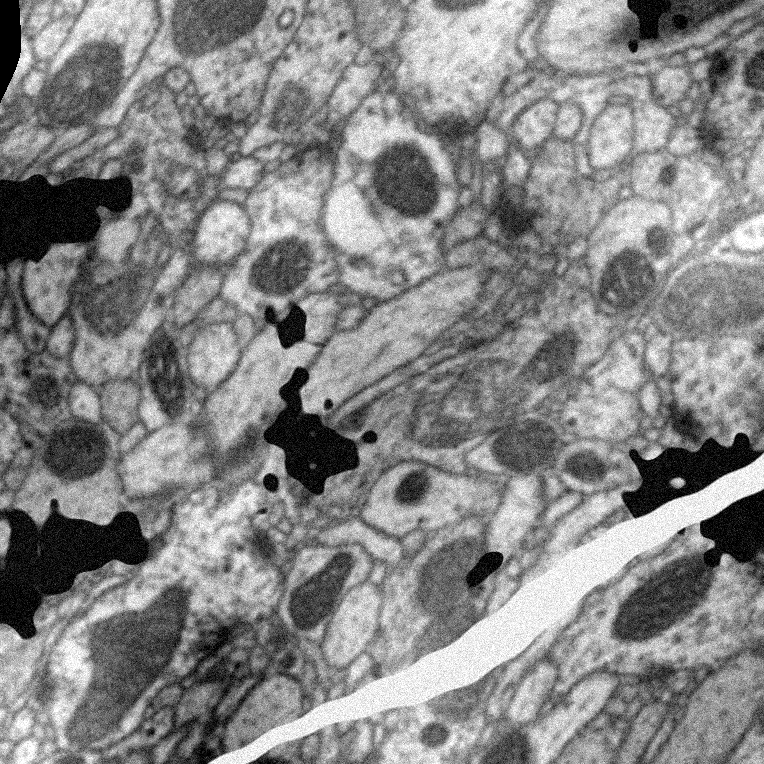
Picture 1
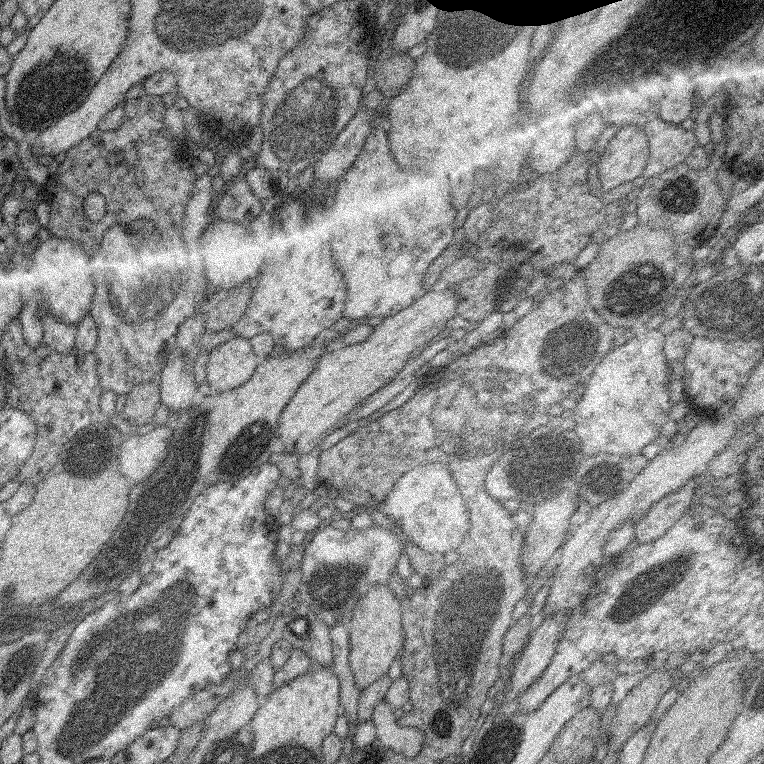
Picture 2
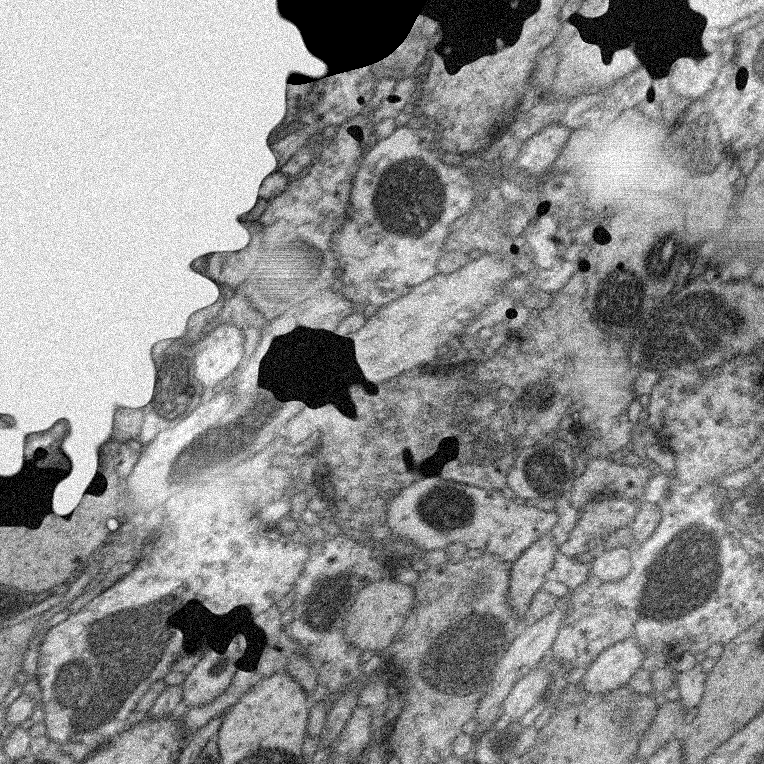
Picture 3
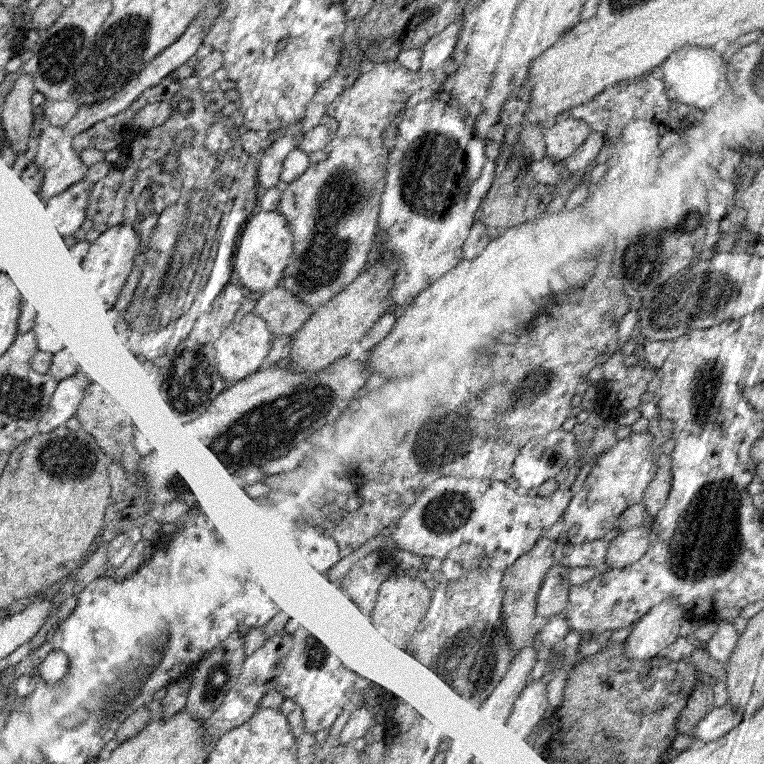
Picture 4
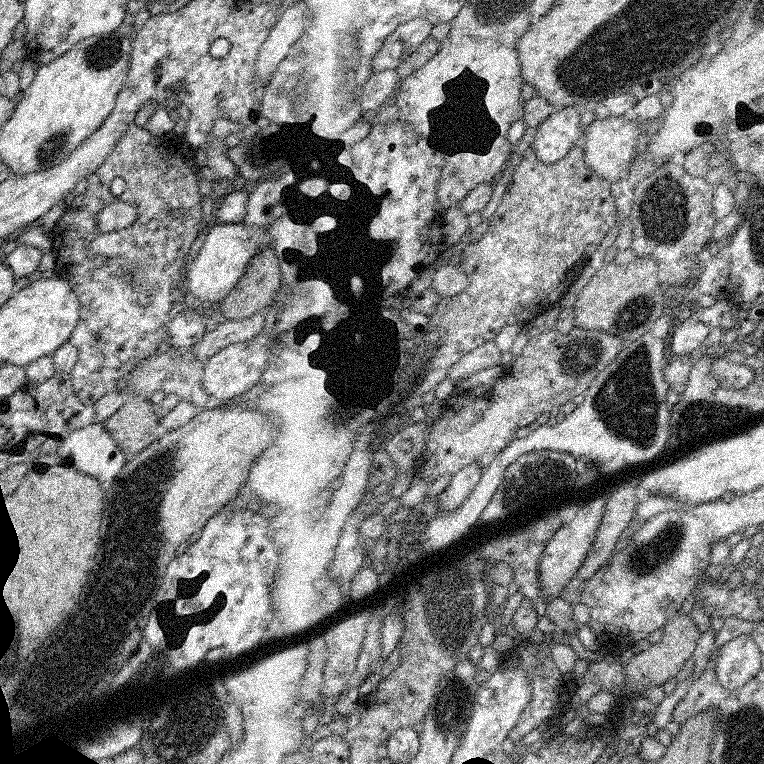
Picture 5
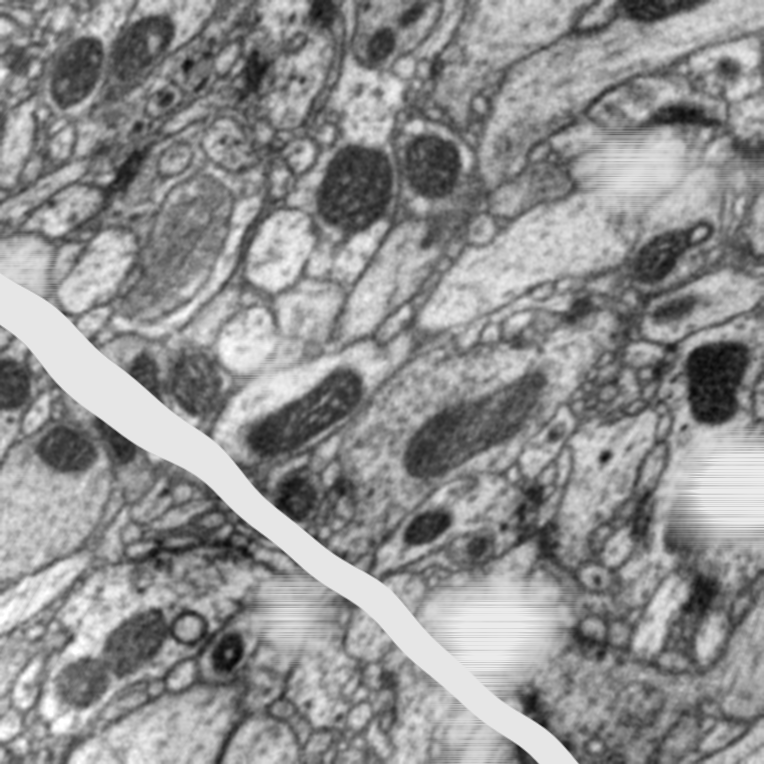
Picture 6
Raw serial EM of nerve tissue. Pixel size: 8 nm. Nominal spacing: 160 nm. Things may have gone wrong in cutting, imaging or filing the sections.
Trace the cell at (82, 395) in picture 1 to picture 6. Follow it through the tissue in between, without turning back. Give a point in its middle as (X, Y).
(40, 415)

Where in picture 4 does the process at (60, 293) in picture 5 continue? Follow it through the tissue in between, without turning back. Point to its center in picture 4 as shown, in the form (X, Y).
(112, 259)

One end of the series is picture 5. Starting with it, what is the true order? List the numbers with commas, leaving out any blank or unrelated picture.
5, 2, 1, 3, 4, 6

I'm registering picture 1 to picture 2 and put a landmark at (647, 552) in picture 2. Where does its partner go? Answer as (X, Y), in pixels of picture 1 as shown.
(646, 575)

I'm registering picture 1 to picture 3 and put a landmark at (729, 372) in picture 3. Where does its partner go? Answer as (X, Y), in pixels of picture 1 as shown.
(733, 345)

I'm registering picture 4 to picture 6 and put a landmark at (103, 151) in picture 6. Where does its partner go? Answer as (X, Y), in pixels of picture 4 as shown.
(104, 140)

